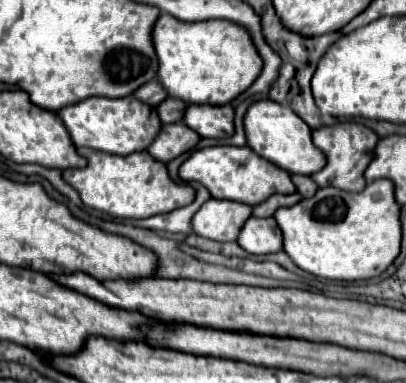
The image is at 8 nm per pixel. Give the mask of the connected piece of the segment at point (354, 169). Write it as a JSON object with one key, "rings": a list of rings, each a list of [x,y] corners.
{"rings":[[[339,122],[335,126],[323,126],[321,130],[313,130],[313,144],[325,154],[327,164],[323,170],[315,172],[311,178],[317,182],[319,188],[337,186],[349,192],[361,192],[365,188],[363,172],[373,158],[373,148],[377,144],[377,134],[361,124],[355,122]]]}

